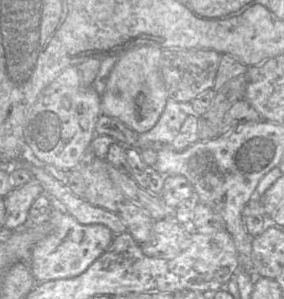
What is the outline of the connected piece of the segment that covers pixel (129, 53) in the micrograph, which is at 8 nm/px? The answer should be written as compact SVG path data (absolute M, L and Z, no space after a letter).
M141 44L141 45L138 45L136 47L128 48L127 50L123 51L119 55L110 55L110 56L117 56L118 60L116 61L116 64L114 65L114 67L112 68L112 70L109 74L105 91L101 95L101 106L100 106L100 108L101 108L101 113L103 115L113 117L113 118L120 120L127 127L129 127L131 130L133 130L137 133L143 133L143 132L149 131L158 122L158 120L159 120L159 118L160 118L160 116L161 116L161 114L162 114L162 112L165 108L167 100L169 99L165 83L164 83L164 81L161 77L161 73L160 73L160 59L161 59L161 55L162 55L163 50L164 49L161 49L161 48L159 48L158 46L155 46L155 45Z

